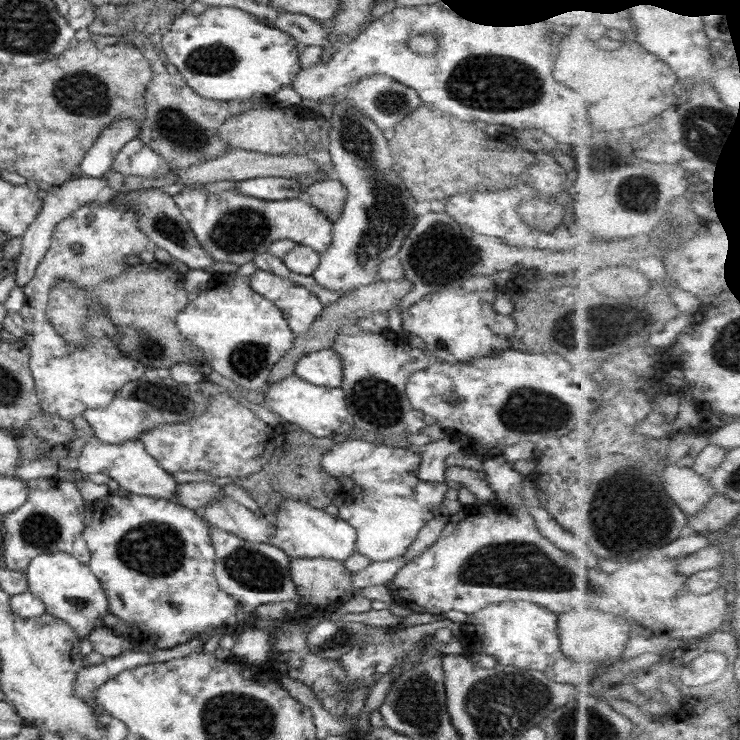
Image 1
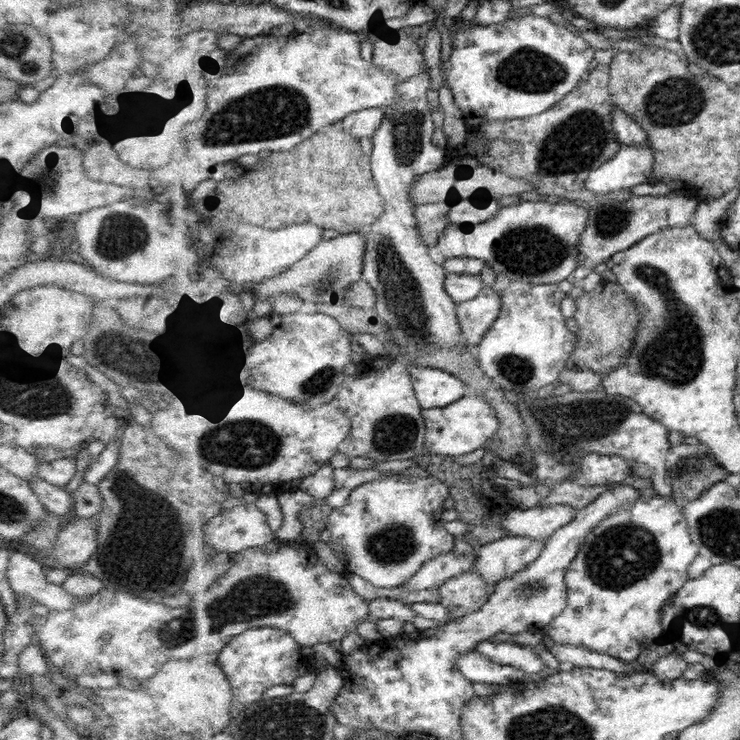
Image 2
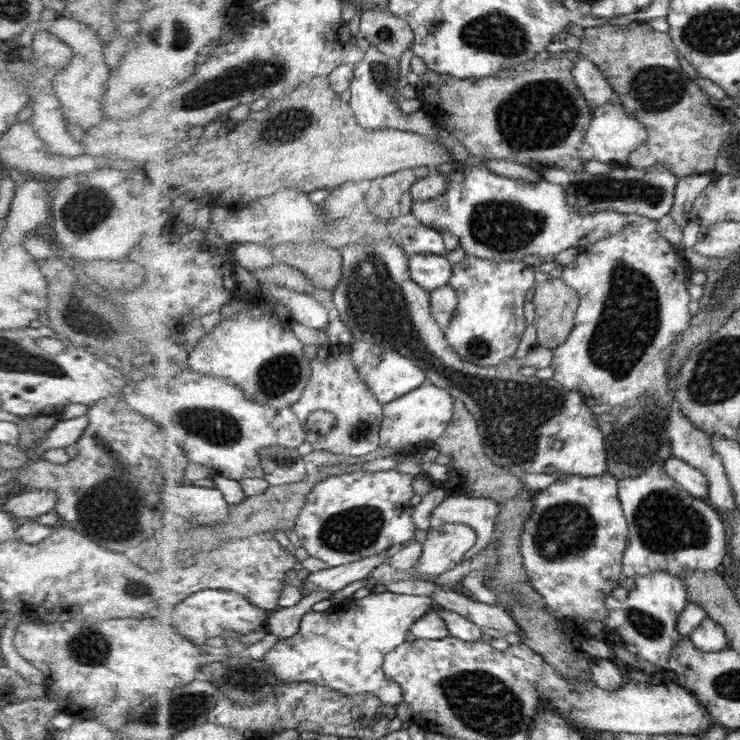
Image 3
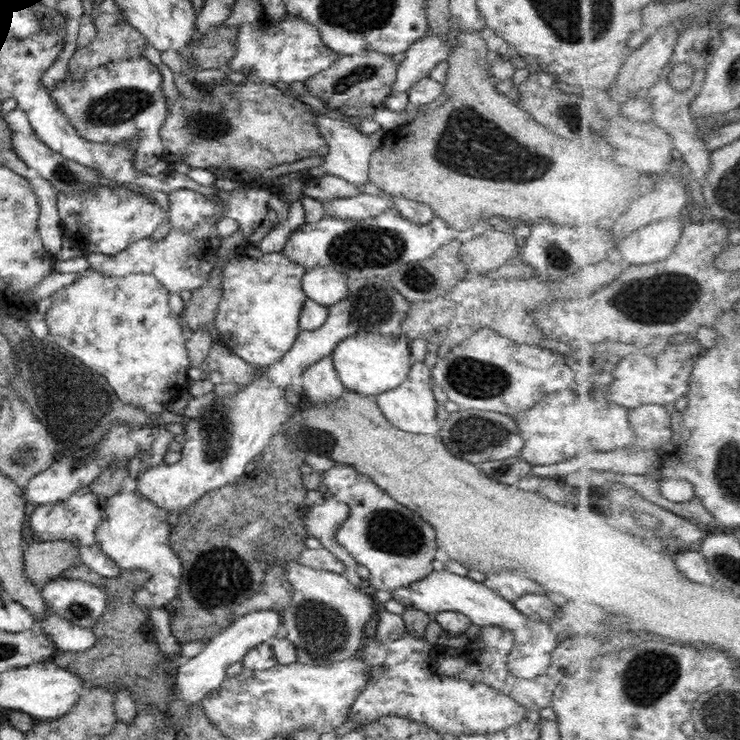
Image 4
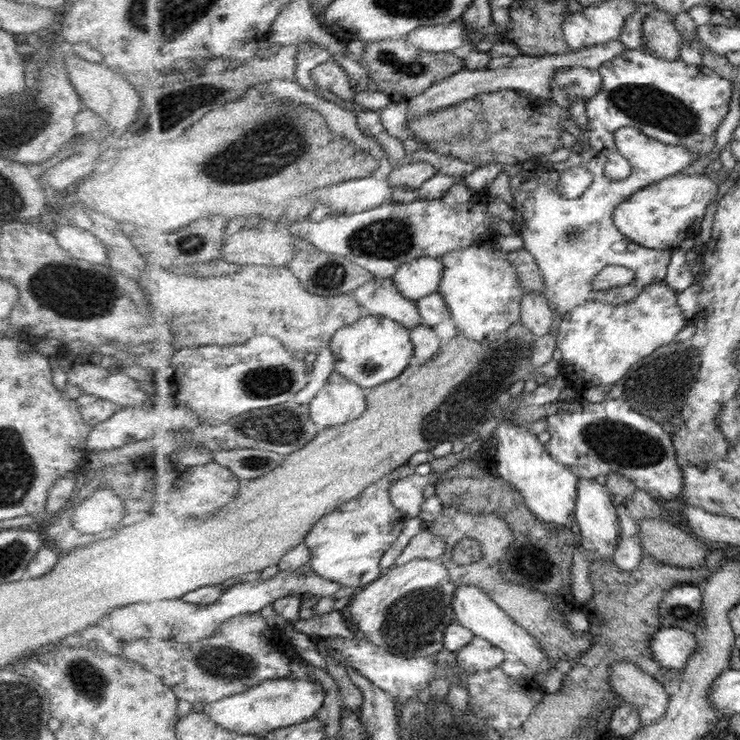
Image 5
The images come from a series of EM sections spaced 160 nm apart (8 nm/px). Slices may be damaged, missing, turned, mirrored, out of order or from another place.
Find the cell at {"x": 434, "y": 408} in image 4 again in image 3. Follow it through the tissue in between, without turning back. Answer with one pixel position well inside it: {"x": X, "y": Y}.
{"x": 335, "y": 384}

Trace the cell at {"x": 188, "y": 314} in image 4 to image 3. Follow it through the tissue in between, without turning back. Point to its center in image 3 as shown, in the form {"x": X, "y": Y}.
{"x": 556, "y": 306}

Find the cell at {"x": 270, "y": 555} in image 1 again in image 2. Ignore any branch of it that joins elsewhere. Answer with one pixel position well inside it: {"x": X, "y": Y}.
{"x": 409, "y": 685}

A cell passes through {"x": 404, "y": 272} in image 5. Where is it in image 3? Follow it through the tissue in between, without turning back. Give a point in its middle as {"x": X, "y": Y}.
{"x": 430, "y": 273}

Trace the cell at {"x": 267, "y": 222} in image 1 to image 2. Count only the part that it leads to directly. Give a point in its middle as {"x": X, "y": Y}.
{"x": 531, "y": 242}

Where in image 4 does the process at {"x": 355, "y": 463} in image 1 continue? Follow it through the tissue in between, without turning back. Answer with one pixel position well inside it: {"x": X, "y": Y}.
{"x": 395, "y": 546}

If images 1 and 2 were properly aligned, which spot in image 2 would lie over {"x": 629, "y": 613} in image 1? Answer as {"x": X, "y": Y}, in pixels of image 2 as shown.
{"x": 154, "y": 652}

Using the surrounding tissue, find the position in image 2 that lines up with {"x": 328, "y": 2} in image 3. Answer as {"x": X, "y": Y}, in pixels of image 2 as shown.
{"x": 333, "y": 44}

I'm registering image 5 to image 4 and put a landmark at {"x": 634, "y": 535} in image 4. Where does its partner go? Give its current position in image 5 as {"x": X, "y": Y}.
{"x": 105, "y": 529}

